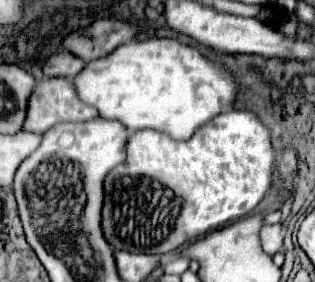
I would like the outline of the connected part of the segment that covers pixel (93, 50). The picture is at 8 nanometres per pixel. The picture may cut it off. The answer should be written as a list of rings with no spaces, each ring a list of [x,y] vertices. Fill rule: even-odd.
[[[97,19],[87,27],[75,29],[63,37],[61,47],[85,63],[109,55],[121,43],[135,39],[137,27],[117,19]]]

